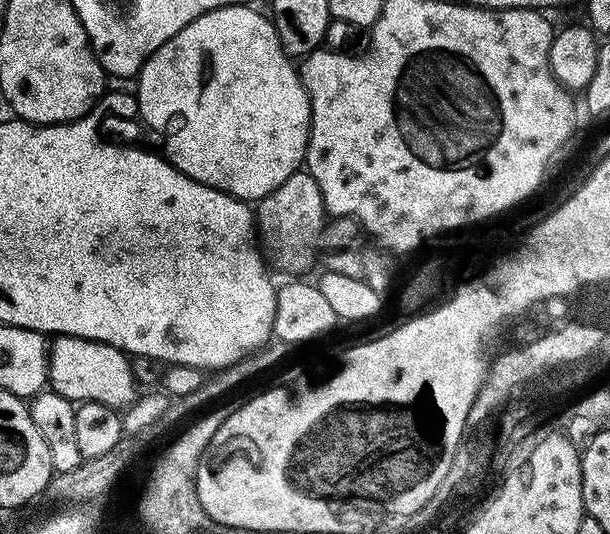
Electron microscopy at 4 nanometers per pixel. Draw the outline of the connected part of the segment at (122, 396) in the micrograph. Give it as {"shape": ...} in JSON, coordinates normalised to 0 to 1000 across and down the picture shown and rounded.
{"shape":[[[89,629],[80,644],[79,725],[121,753],[162,753],[205,768],[226,747],[228,721],[216,706],[213,669],[198,654],[128,629]]]}

